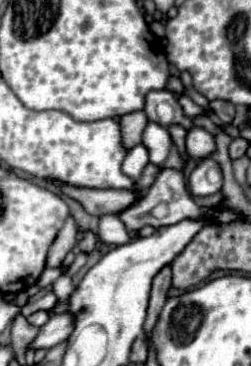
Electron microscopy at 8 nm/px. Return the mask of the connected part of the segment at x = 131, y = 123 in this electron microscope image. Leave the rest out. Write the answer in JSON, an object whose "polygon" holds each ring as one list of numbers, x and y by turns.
{"polygon":[[131,112,121,118,121,142,127,150,141,142,145,126,147,126,147,116,143,112]]}

